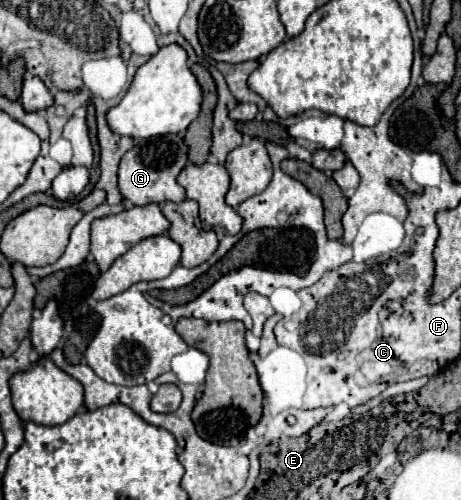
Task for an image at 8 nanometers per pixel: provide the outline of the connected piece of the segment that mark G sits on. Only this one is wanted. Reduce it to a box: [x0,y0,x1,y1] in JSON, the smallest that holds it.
[118,134,188,206]

